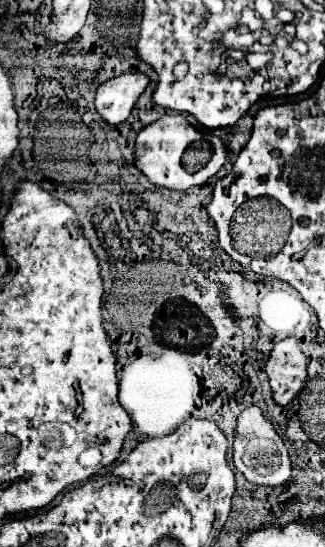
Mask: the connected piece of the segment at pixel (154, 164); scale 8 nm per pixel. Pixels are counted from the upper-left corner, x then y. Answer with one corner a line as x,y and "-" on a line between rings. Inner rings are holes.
174,113
174,115
164,115
160,117
158,121
150,123
148,127
144,127
138,137
136,137
136,149
134,149
134,167
148,177
148,181
154,185
154,187
166,187
170,191
188,191
190,187
196,187
196,185
204,185
210,177
214,177
220,167
224,165
226,161
226,147
224,143
214,137
214,135
208,135
208,133
202,133
198,129
194,129
186,119
184,115
180,113
-
194,141
208,141
210,147
212,147
212,157
210,161
198,171
198,173
186,173
186,169
180,165
180,159
184,155
184,151
188,149
190,143

